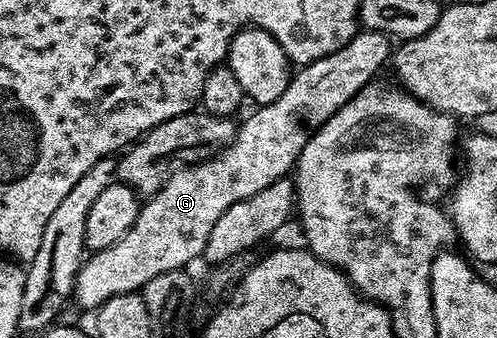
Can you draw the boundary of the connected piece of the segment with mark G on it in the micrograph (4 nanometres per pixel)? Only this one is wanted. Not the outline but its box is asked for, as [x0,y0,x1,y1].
[74,29,393,312]

